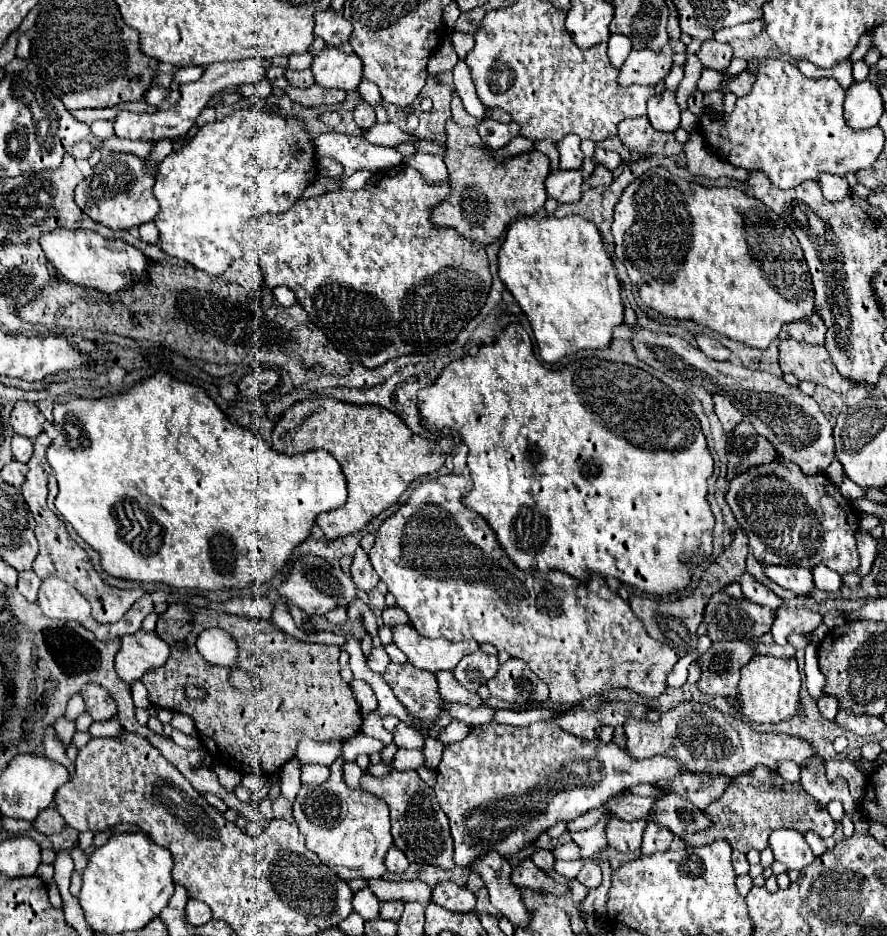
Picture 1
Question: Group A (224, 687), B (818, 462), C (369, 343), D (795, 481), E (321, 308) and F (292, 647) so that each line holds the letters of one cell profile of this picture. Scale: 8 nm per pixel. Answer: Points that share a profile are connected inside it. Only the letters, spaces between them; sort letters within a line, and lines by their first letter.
A F
B
C E
D

